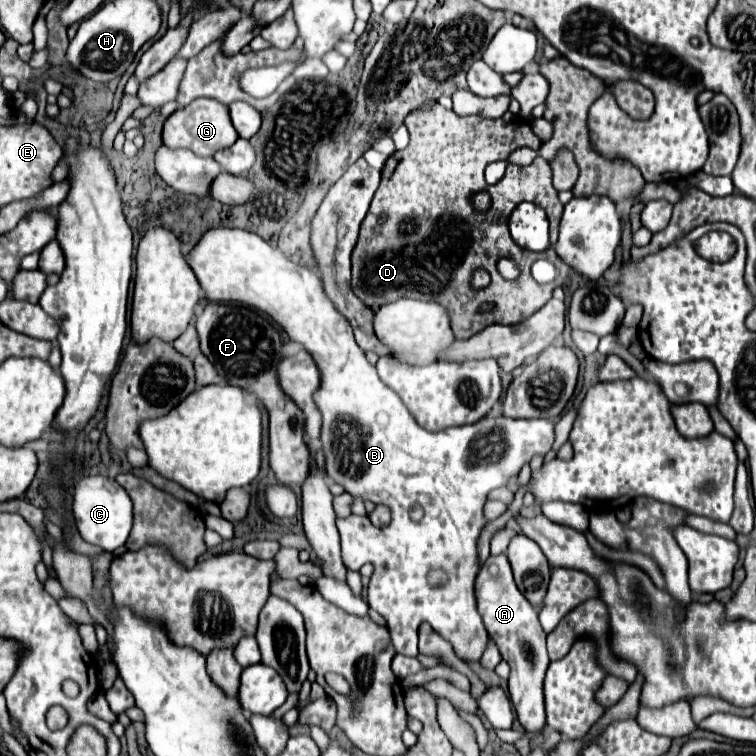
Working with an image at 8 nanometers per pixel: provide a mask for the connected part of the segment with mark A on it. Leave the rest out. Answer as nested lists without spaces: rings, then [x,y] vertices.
[[[504,554],[490,556],[484,562],[476,578],[476,602],[490,638],[496,642],[502,658],[510,664],[508,694],[516,710],[516,716],[522,728],[537,737],[546,724],[544,694],[542,694],[542,682],[546,668],[550,664],[546,654],[546,634],[538,622],[538,612],[516,588],[508,558]]]

